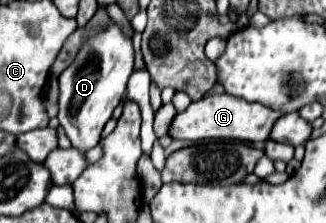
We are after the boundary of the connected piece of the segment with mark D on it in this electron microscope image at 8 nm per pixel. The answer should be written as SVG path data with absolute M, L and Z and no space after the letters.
M110 20L106 30L86 40L74 64L60 74L60 112L58 120L72 146L80 152L94 148L100 142L104 124L112 118L114 108L126 92L128 78L134 66L132 40L128 40L120 26Z

